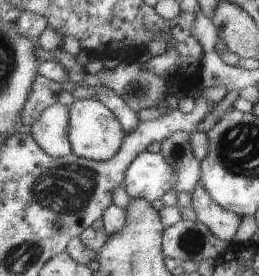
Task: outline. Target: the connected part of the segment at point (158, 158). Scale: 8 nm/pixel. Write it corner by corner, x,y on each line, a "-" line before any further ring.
142,152
126,170
122,186
130,198
163,199
178,184
176,170
161,152

